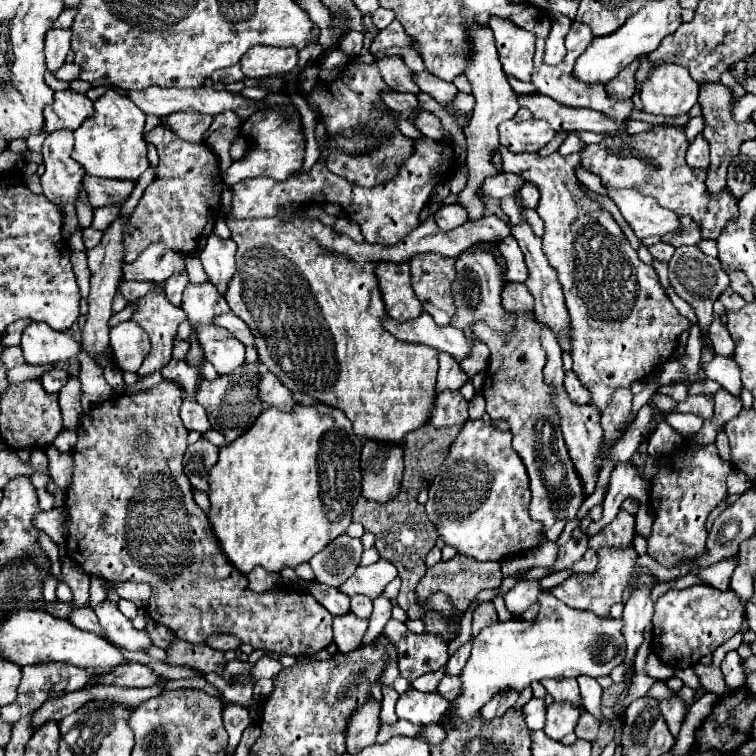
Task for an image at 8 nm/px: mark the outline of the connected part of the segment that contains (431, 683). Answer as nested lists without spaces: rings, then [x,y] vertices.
[[[442,667],[438,673],[422,675],[420,679],[416,679],[416,683],[412,683],[412,687],[418,691],[436,691],[436,683],[440,683],[444,675],[446,675],[446,667]]]

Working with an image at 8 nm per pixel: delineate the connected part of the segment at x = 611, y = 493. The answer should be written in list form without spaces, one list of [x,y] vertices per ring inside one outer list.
[[[620,463],[612,471],[612,477],[610,477],[610,489],[608,489],[608,495],[604,497],[604,503],[602,503],[604,513],[602,513],[600,519],[590,521],[590,525],[586,529],[586,535],[594,537],[608,523],[612,523],[612,519],[618,515],[620,505],[622,505],[624,499],[634,497],[634,499],[638,499],[642,504],[649,502],[649,486],[647,481],[639,477],[638,471],[632,465]]]

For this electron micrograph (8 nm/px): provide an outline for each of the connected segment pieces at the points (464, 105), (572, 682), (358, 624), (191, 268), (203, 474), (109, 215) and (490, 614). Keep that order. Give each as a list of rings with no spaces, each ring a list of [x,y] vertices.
[[[458,93],[450,107],[452,107],[452,109],[448,109],[448,113],[452,113],[452,111],[464,111],[464,113],[470,113],[472,107],[474,107],[474,99],[472,99],[472,95]]]
[[[544,679],[540,683],[546,687],[548,695],[552,695],[554,701],[570,701],[574,705],[580,703],[576,679]]]
[[[352,613],[334,617],[334,643],[338,647],[338,653],[350,653],[358,649],[366,629],[368,629],[368,621],[358,619]]]
[[[189,255],[186,257],[186,269],[190,283],[200,284],[209,282],[208,276],[200,262],[198,256]]]
[[[206,439],[196,441],[194,445],[188,445],[188,451],[184,455],[184,471],[190,475],[190,483],[198,491],[208,491],[208,471],[218,461],[218,447],[208,443]]]
[[[107,205],[94,211],[91,227],[105,232],[120,213],[122,205]]]
[[[488,601],[488,603],[480,603],[476,609],[474,609],[474,621],[472,621],[472,637],[476,637],[484,627],[488,625],[494,625],[498,621],[498,615],[496,615],[496,609],[494,609],[494,603]]]

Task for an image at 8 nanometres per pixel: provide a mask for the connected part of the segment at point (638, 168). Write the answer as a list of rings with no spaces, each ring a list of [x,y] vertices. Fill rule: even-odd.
[[[660,125],[652,131],[626,137],[606,137],[598,145],[586,145],[582,151],[582,163],[586,169],[602,177],[602,185],[608,189],[630,187],[642,195],[652,195],[662,207],[674,211],[676,215],[688,215],[700,225],[702,239],[716,239],[728,221],[736,219],[738,203],[728,189],[712,195],[708,193],[704,181],[706,171],[694,171],[688,167],[686,155],[688,139],[684,127]],[[624,151],[624,157],[618,153]]]

